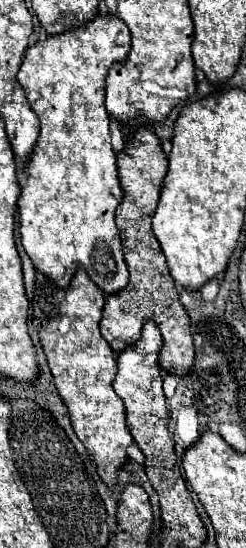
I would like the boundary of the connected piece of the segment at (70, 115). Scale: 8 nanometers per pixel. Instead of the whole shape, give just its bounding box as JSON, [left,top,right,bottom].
[18,16,130,294]

